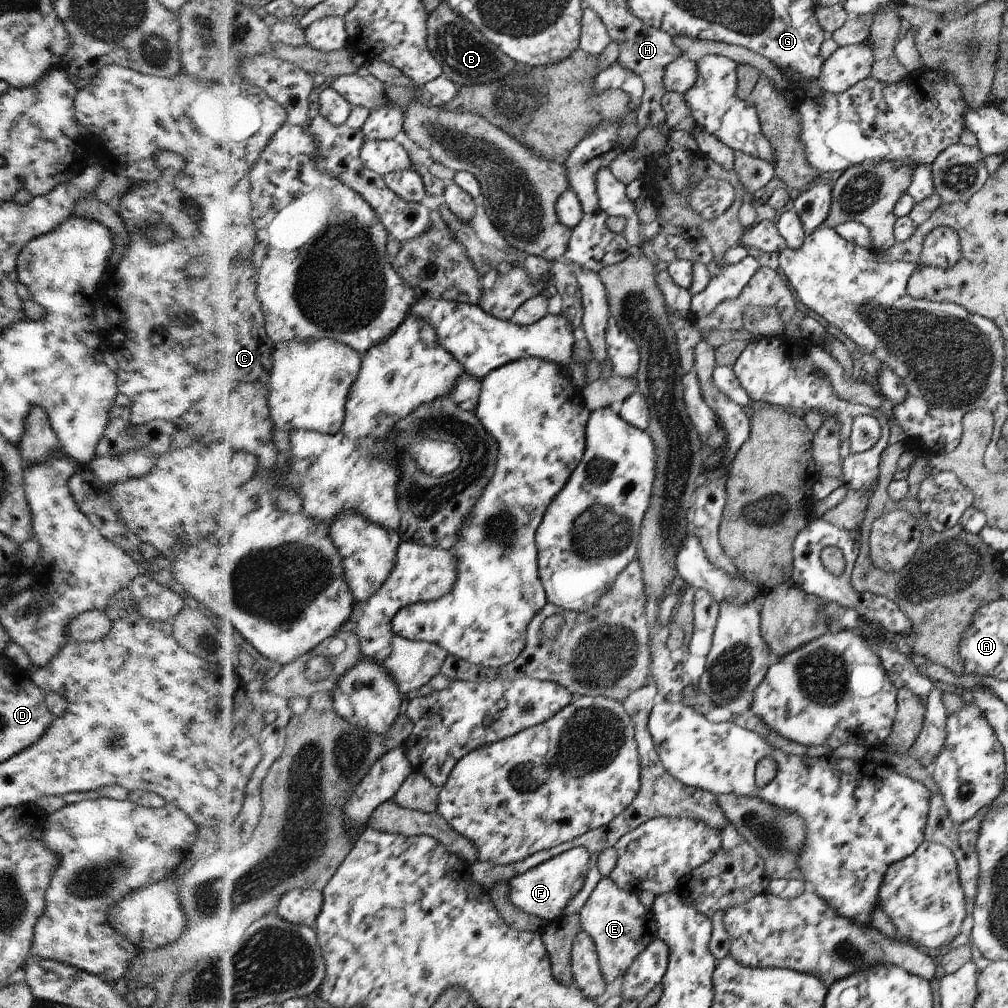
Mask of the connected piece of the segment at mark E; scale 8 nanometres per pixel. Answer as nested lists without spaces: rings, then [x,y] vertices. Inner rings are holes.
[[[602,877],[581,908],[579,917],[582,930],[593,937],[600,956],[601,971],[608,983],[625,976],[633,960],[657,938],[657,919],[653,908],[644,906],[637,893],[618,888],[610,877]]]

